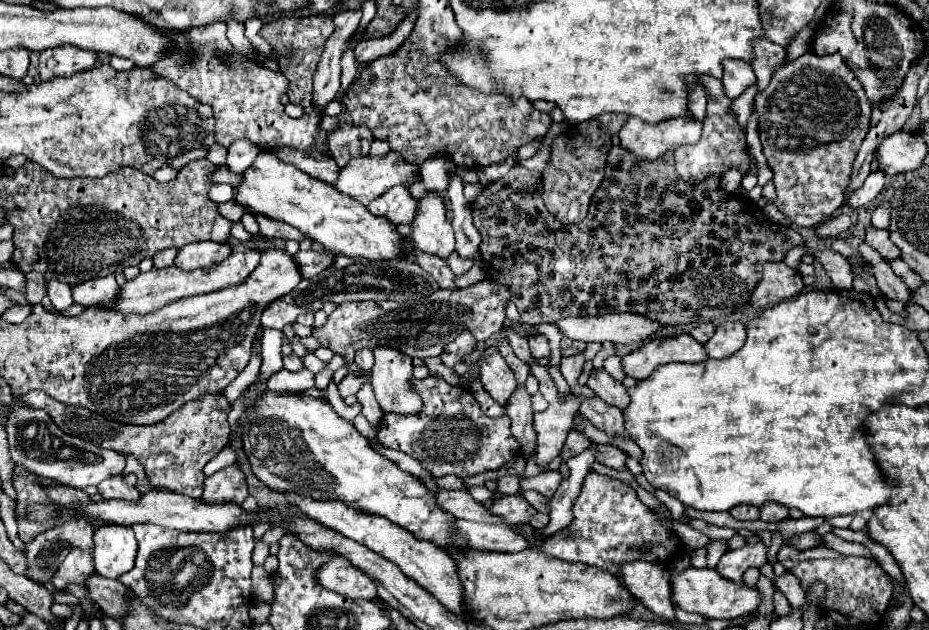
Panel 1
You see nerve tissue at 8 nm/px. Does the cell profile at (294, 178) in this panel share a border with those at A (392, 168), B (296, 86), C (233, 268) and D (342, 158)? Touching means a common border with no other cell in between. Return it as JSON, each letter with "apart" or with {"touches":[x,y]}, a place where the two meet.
{"A":{"touches":[349,196]},"B":"apart","C":"apart","D":"apart"}

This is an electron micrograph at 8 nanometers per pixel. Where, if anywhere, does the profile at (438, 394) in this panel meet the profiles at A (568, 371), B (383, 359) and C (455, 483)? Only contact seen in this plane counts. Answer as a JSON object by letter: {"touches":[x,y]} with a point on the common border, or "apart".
{"A":"apart","B":{"touches":[418,398]},"C":{"touches":[449,474]}}

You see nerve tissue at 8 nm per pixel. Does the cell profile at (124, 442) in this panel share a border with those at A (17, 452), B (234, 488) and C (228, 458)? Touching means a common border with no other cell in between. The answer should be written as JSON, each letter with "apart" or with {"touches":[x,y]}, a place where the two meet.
{"A":{"touches":[68,433]},"B":{"touches":[203,487]},"C":{"touches":[210,461]}}

